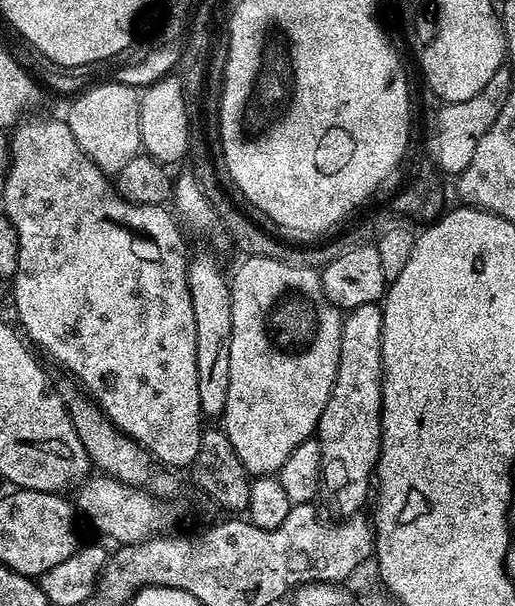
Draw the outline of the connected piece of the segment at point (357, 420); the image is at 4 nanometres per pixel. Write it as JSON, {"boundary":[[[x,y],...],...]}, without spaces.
{"boundary":[[[372,302],[371,304],[359,304],[359,308],[355,308],[354,310],[348,311],[341,319],[341,343],[339,344],[339,368],[337,369],[337,375],[335,376],[335,384],[331,388],[331,396],[327,400],[327,408],[323,408],[323,416],[319,420],[319,424],[317,425],[316,432],[316,440],[319,444],[319,448],[321,449],[321,492],[319,495],[320,501],[323,503],[326,502],[327,505],[330,506],[331,509],[334,510],[334,515],[337,516],[353,516],[358,513],[357,510],[361,505],[365,502],[365,497],[370,497],[371,494],[371,479],[374,477],[375,471],[377,469],[377,457],[379,456],[379,452],[381,451],[381,337],[383,336],[383,312],[381,311],[381,306],[378,303]]]}

